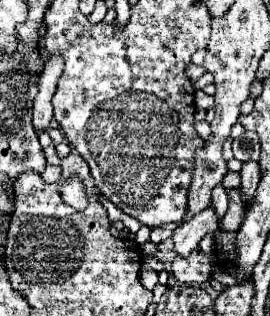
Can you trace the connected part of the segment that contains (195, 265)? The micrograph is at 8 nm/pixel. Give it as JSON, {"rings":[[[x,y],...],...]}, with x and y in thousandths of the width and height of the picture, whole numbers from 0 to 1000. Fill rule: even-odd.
{"rings":[[[719,791],[696,816],[652,810],[637,829],[637,867],[652,873],[652,886],[696,892],[696,899],[770,892],[785,873],[785,854],[793,848],[778,835],[778,816],[748,791]]]}

